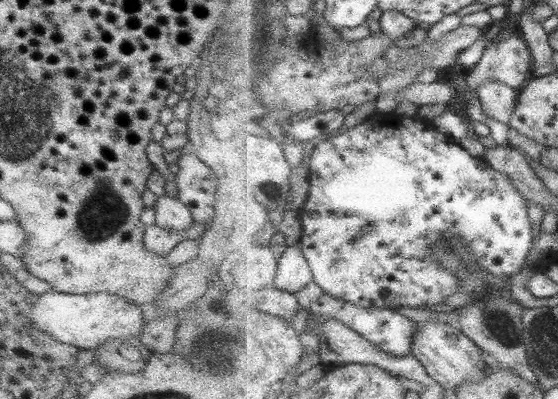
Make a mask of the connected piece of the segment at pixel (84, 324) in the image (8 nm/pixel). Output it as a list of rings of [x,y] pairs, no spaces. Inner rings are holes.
[[[51,291],[35,298],[37,301],[31,305],[29,311],[31,326],[40,328],[41,332],[49,334],[55,340],[79,350],[97,350],[111,338],[138,338],[145,329],[145,320],[139,305],[132,304],[117,294],[68,294]]]

